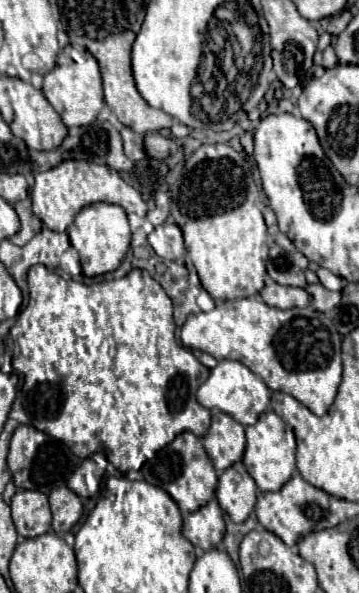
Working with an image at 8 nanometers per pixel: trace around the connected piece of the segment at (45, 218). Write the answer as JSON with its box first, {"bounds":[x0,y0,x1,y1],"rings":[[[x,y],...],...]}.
{"bounds":[32,160,148,232],"rings":[[[66,160],[60,166],[40,172],[34,178],[32,188],[32,210],[34,214],[44,222],[46,228],[64,232],[76,218],[76,214],[96,202],[108,202],[122,206],[128,214],[136,214],[140,218],[146,216],[148,206],[142,200],[140,192],[134,190],[130,184],[126,184],[120,174],[114,168],[108,168],[106,164],[94,164],[86,160]]]}

